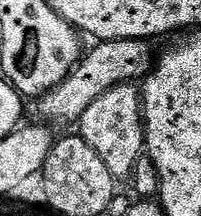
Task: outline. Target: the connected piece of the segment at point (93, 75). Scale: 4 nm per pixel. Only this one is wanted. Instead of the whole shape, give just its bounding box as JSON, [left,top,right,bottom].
[36,41,155,122]

